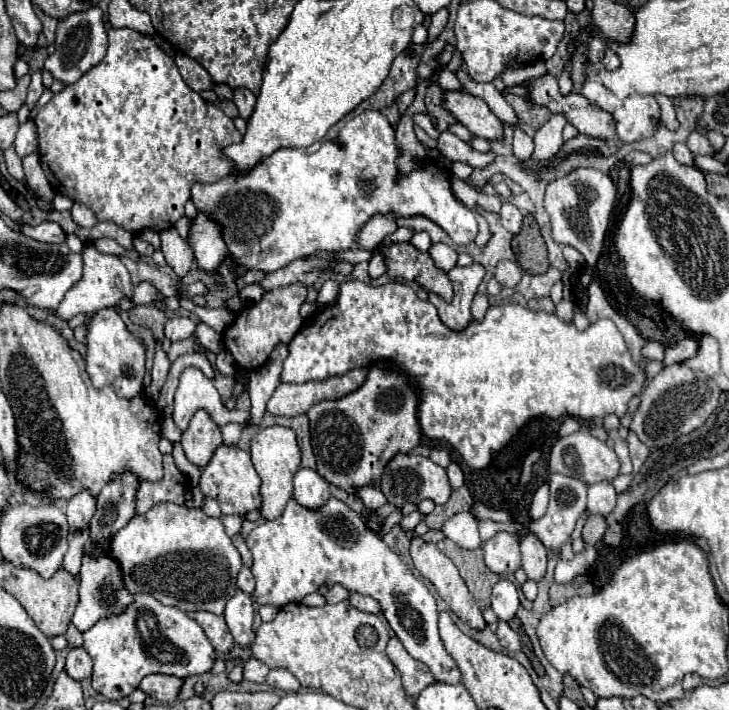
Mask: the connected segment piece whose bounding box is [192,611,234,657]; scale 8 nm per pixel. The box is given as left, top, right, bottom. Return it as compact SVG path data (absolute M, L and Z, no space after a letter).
M198 611L198 613L192 613L192 619L204 629L204 633L210 639L216 655L222 657L224 653L228 653L232 649L234 637L230 635L224 617L208 613L208 611Z

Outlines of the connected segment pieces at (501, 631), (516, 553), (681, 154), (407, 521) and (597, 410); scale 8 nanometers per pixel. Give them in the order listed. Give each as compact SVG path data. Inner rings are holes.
M500 621L500 623L498 623L498 631L496 631L496 635L498 635L500 645L502 645L506 651L510 651L510 653L518 653L518 651L522 651L522 645L520 645L518 635L508 627L506 621Z
M498 531L492 539L482 543L482 551L484 551L486 567L492 573L498 573L498 575L516 573L522 565L518 537L508 531Z
M676 143L674 149L672 149L672 153L674 153L674 157L676 157L678 163L696 167L696 165L694 165L694 155L692 155L692 151L686 147L686 143Z
M416 509L416 511L412 511L410 515L406 515L406 517L402 519L400 527L404 527L404 529L414 529L420 521L424 521L424 517L426 517L426 515L424 515L422 511L418 511L418 509Z
M346 281L340 285L340 299L332 305L332 307L324 307L320 309L316 315L312 315L304 327L294 335L294 339L290 341L290 355L284 361L284 371L282 371L282 381L284 383L306 383L306 381L322 381L330 375L342 375L350 369L356 367L364 367L370 363L376 363L378 359L386 359L386 361L394 361L398 363L410 377L414 377L418 381L420 387L420 409L418 409L418 417L420 417L420 425L422 425L422 433L428 435L430 439L446 439L450 441L450 445L460 451L462 459L472 467L472 469L484 469L490 459L494 457L494 453L498 453L516 433L518 429L532 417L538 415L546 415L550 419L558 419L558 417L566 417L566 413L570 417L576 419L594 419L594 417L606 417L616 413L616 417L624 417L628 411L628 403L632 397L640 395L646 387L646 373L632 361L632 355L624 343L622 333L618 333L618 327L610 321L610 319L600 319L596 323L592 323L588 329L580 331L576 329L574 323L566 323L562 321L556 313L544 313L544 311L530 311L518 303L506 303L506 305L494 305L486 311L484 321L472 321L462 333L456 333L452 329L448 329L436 313L436 307L430 301L420 301L414 293L414 289L406 283L400 281L392 281L380 287L374 285L366 285L362 281Z

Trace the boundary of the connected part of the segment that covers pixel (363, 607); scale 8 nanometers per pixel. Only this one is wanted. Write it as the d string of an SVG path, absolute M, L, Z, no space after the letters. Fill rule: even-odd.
M350 593L348 601L350 601L350 605L354 605L356 609L360 609L364 613L380 613L380 605L372 597L364 597L360 593Z

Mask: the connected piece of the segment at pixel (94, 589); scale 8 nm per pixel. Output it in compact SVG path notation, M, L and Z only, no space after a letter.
M90 555L82 557L82 567L80 567L80 601L72 617L72 625L78 631L90 629L94 621L110 615L110 613L120 613L128 603L130 603L130 593L122 585L122 573L118 569L116 561L110 561L110 557L100 557L92 559Z

